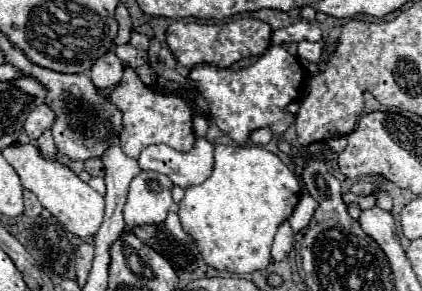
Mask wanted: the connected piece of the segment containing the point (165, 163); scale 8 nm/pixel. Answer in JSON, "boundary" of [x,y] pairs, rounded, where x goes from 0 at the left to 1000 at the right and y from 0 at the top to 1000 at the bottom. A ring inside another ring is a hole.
{"boundary":[[[467,474],[457,515],[424,522],[391,495],[348,502],[329,536],[334,584],[367,584],[410,619],[415,639],[443,646],[476,632],[505,591],[505,495],[486,474]]]}

